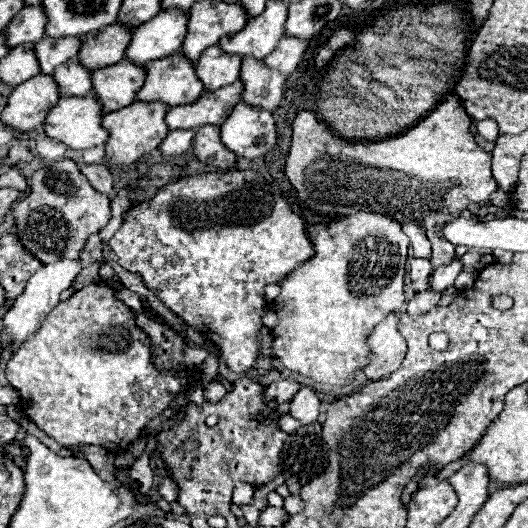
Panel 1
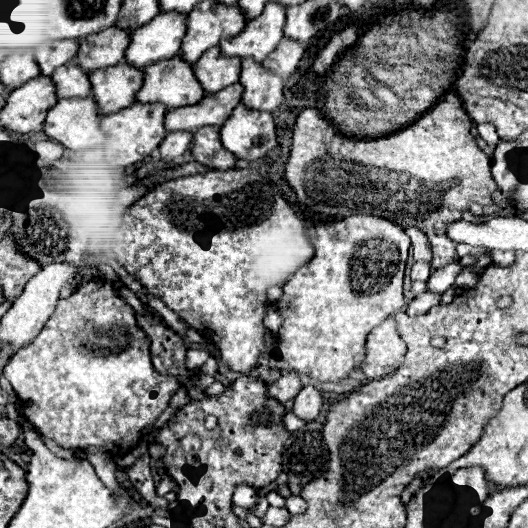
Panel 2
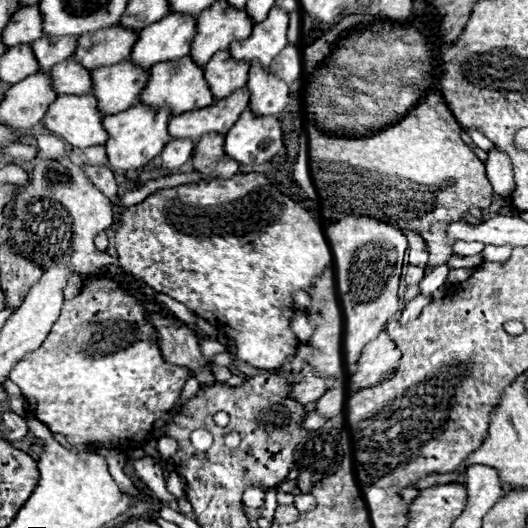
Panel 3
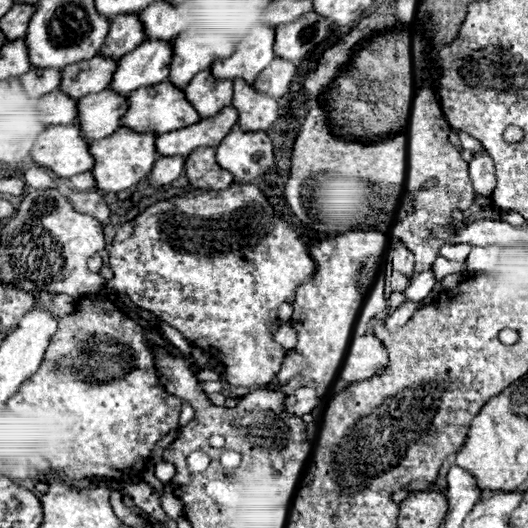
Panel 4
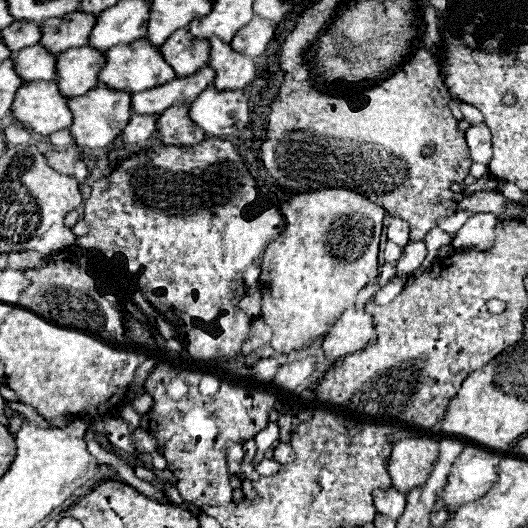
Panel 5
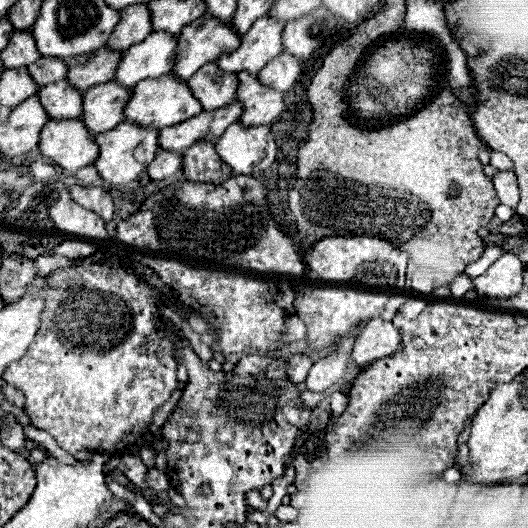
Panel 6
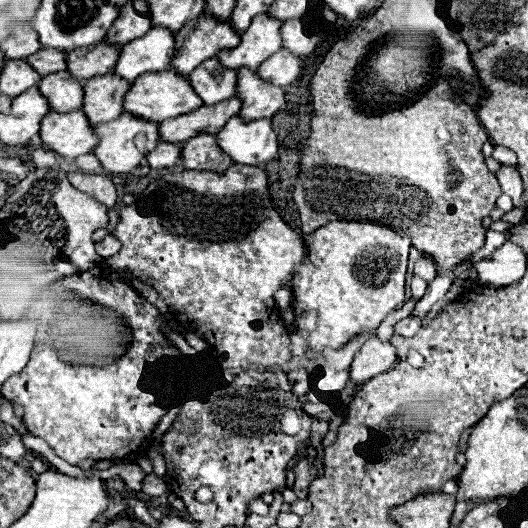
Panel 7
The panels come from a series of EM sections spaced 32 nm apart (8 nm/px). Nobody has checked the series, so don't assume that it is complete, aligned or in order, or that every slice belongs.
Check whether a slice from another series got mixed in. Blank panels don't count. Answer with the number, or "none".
none

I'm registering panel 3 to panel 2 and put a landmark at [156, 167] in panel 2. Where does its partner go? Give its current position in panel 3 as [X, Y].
[158, 173]

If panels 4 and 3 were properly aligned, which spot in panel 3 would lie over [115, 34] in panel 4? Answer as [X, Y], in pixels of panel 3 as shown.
[135, 8]

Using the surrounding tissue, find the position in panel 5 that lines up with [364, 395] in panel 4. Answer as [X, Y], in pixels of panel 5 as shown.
[352, 370]

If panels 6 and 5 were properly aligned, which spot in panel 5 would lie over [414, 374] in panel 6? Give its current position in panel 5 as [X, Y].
[386, 366]

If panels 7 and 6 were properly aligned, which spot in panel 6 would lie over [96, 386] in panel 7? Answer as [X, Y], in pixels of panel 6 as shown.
[98, 374]

